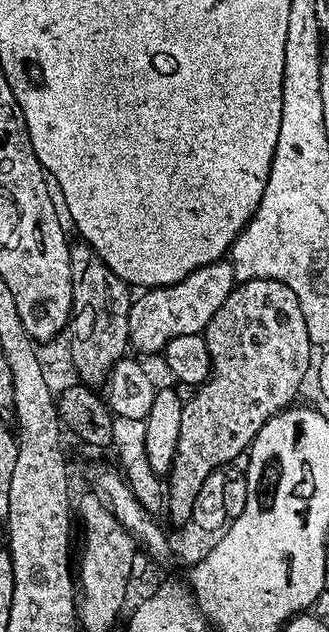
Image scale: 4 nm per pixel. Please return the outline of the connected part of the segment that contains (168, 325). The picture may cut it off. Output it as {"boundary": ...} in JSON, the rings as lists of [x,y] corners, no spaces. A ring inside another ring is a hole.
{"boundary":[[[228,261],[208,263],[195,273],[183,277],[175,285],[151,287],[133,299],[129,310],[129,341],[132,350],[164,352],[165,346],[180,335],[199,335],[204,332],[219,305],[227,301],[235,286],[233,264]]]}

